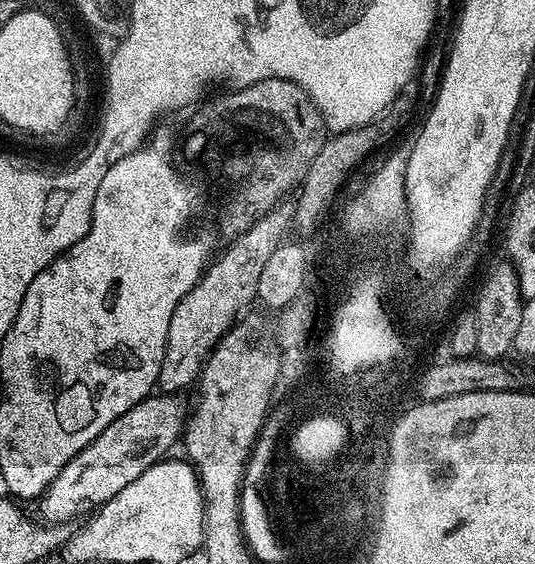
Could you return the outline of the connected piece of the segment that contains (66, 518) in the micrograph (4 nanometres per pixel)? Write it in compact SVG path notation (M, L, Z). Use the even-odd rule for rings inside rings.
M155 393L147 396L137 405L130 407L117 421L107 425L81 453L73 457L61 472L48 485L37 501L38 515L44 522L50 524L70 522L83 507L102 506L112 497L116 496L126 485L135 481L145 469L160 462L170 451L175 443L178 444L186 428L187 408L179 403L180 398L174 394Z

